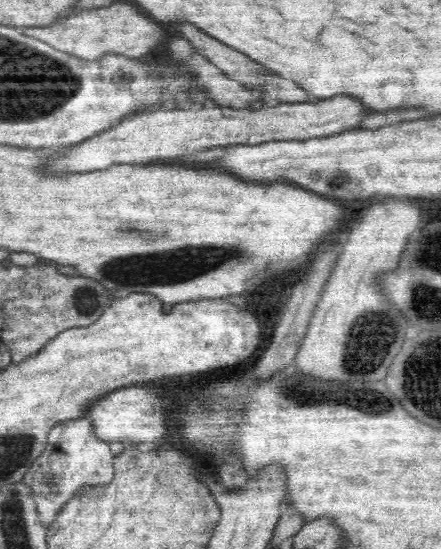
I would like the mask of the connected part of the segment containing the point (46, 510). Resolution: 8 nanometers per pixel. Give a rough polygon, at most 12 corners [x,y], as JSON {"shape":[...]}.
{"shape":[[85,419],[58,422],[17,484],[41,521],[82,486],[114,477],[114,458]]}

